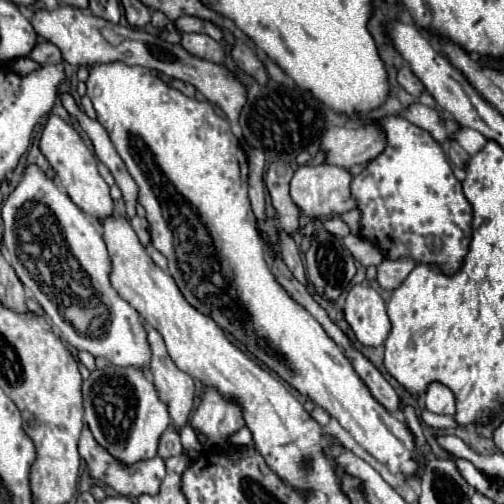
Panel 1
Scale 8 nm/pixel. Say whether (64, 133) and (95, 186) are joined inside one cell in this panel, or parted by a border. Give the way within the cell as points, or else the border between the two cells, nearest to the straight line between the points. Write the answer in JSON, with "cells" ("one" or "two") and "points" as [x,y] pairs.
{"cells":"one","points":[[76,161]]}

